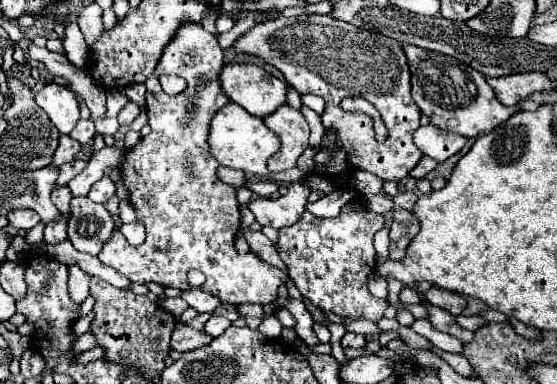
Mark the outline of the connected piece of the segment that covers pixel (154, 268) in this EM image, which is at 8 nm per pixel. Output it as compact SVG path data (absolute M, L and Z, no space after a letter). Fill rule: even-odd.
M186 23L178 29L174 43L166 45L162 59L158 61L156 71L146 81L146 113L150 133L140 139L132 149L126 151L126 159L122 161L120 175L124 187L130 191L130 203L136 211L136 221L146 225L146 241L140 247L132 247L120 231L114 231L106 241L104 249L98 253L98 259L122 275L126 275L132 283L160 283L164 287L176 287L180 291L190 291L190 283L186 273L190 269L198 269L206 275L206 281L200 285L204 293L218 297L224 303L242 305L242 303L272 303L278 297L278 285L286 281L286 275L258 259L256 255L238 255L234 249L236 233L240 229L240 205L236 199L236 187L226 185L218 179L220 163L210 155L208 133L212 117L230 101L224 95L220 85L220 73L224 69L224 53L214 35L206 33L202 25ZM160 75L178 75L184 77L188 87L180 95L168 95L162 91L158 77Z

